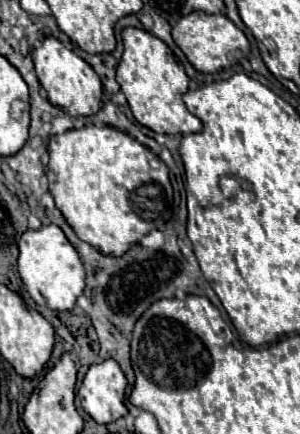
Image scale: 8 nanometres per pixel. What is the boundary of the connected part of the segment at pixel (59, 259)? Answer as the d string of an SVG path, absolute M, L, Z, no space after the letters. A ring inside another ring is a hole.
M55 224L43 226L39 230L25 230L19 240L19 274L25 284L25 290L39 304L39 296L45 298L47 306L53 310L71 310L75 306L77 296L85 288L85 268L83 262L73 248L73 244L65 238L63 230Z

